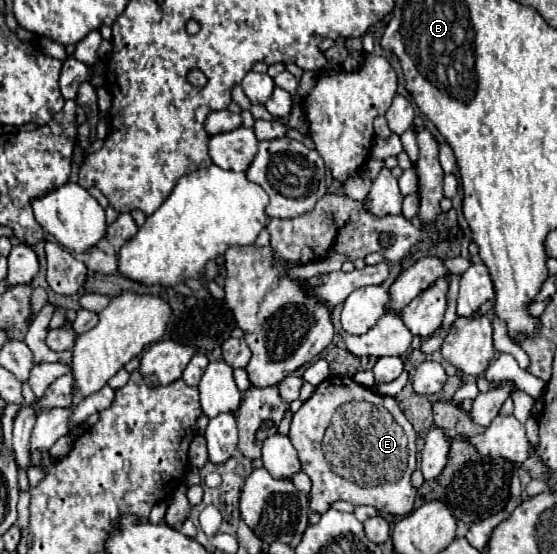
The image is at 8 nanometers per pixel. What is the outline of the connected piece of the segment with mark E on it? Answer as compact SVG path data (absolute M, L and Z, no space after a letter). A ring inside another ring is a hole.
M329 376L315 388L313 396L303 402L303 406L293 414L289 440L299 454L303 472L313 482L309 498L311 510L323 514L337 500L347 500L353 506L367 504L377 508L379 512L389 512L397 516L407 516L413 510L417 490L411 486L409 478L415 470L417 432L403 416L403 410L399 408L395 398L371 392L349 376Z

